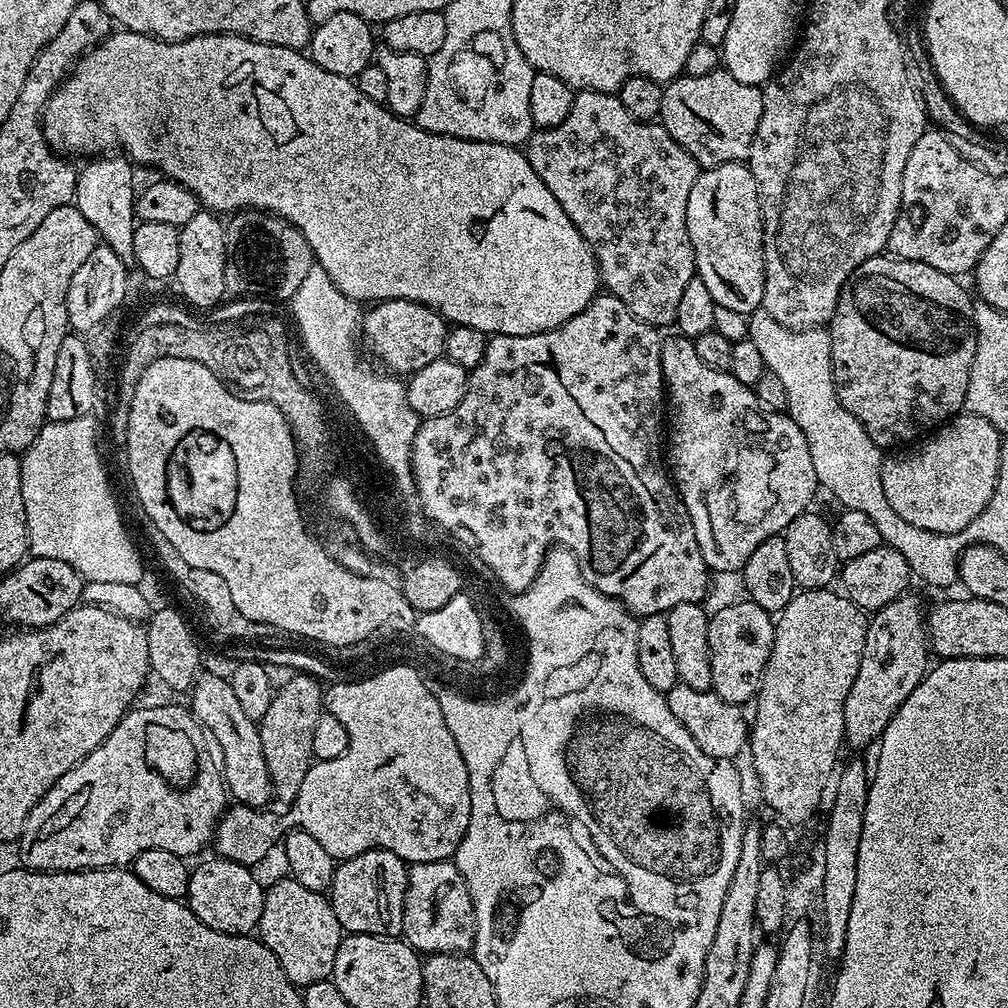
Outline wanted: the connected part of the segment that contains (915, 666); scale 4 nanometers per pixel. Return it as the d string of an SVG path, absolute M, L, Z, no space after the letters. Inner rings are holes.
M913 594L900 596L890 602L885 608L877 608L871 613L866 630L866 642L862 650L862 658L858 666L858 678L850 686L844 703L844 739L847 747L864 748L868 743L879 741L886 726L892 721L892 715L906 702L906 698L920 685L929 671L928 633L926 631L926 616L920 612L920 600Z

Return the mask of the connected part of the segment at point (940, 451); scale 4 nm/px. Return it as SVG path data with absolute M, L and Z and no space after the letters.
M957 414L939 425L932 435L927 437L929 440L921 448L916 448L913 452L904 452L893 460L885 459L881 463L882 490L886 494L886 502L890 502L894 511L906 522L931 532L960 532L966 526L970 526L970 522L974 522L978 514L982 514L992 497L1000 465L1002 433L984 417Z

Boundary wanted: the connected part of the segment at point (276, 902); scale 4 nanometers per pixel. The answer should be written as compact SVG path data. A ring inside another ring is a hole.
M283 879L277 884L267 885L264 901L260 907L258 939L261 945L268 949L293 985L307 986L319 980L327 980L332 975L334 958L338 954L338 946L342 939L342 929L338 918L334 918L332 903L329 902L324 892L306 890L306 886L302 886L296 880Z

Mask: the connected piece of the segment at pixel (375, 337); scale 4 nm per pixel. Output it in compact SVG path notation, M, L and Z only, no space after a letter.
M382 300L362 316L362 344L369 348L389 373L404 378L444 356L449 325L433 308L409 300Z

